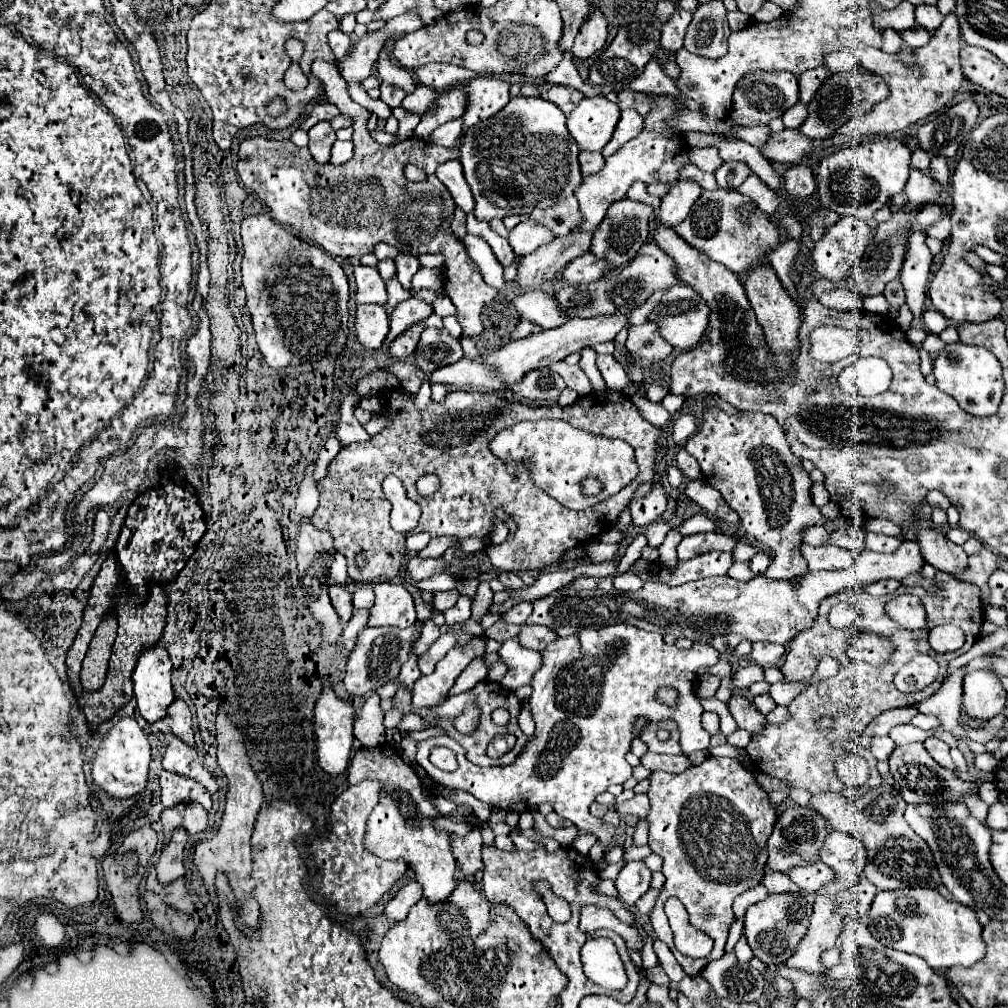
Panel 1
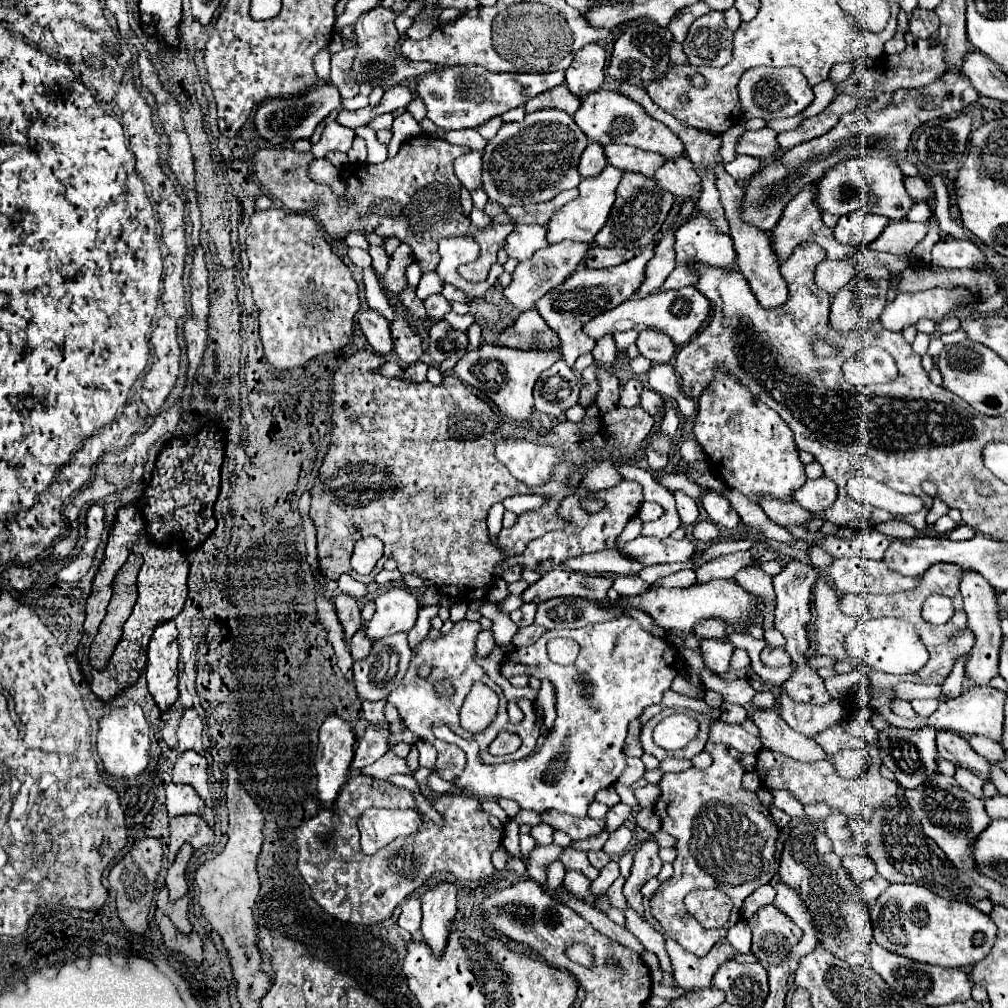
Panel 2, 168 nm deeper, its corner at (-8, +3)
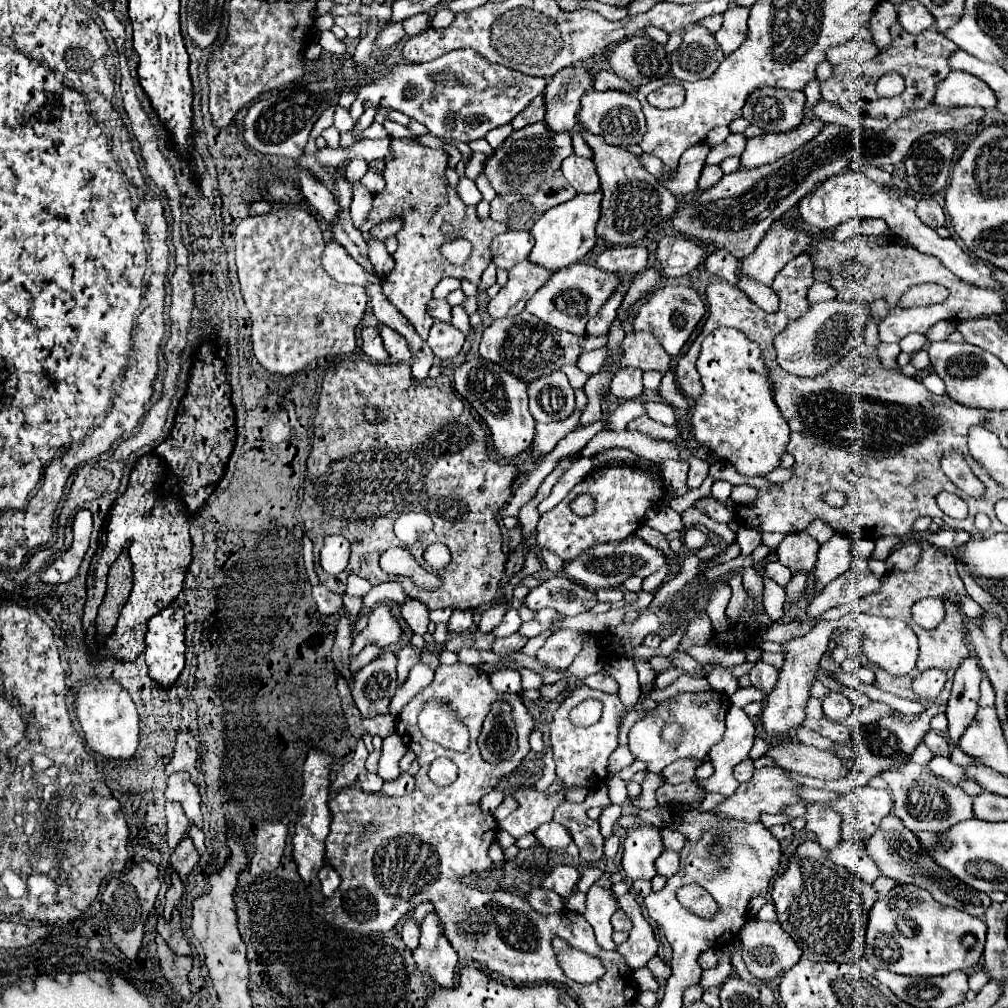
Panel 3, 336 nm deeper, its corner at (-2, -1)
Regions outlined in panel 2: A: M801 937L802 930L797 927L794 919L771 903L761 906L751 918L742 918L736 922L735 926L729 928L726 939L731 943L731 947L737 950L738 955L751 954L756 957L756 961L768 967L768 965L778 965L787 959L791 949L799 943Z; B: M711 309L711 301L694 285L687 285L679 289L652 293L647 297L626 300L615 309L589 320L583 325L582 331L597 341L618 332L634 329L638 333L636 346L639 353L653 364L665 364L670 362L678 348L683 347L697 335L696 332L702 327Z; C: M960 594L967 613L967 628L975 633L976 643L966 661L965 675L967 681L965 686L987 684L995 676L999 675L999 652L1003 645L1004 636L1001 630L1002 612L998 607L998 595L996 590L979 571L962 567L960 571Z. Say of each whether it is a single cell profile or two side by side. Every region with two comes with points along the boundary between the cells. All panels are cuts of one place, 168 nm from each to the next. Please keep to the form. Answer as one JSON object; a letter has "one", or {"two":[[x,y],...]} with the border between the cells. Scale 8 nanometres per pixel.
{"A":{"two":[[746,919],[746,924],[751,933],[750,953]]},"B":{"two":[[637,332],[648,327],[658,329],[665,333],[679,347]]},"C":"one"}

